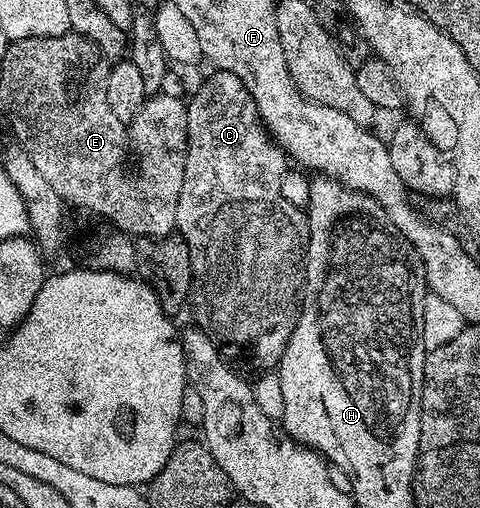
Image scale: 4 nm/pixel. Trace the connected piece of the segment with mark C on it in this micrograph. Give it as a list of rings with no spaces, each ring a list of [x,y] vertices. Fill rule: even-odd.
[[[219,69],[213,70],[211,73],[213,75],[193,93],[192,100],[189,98],[186,103],[188,108],[188,152],[185,157],[185,171],[182,173],[182,187],[178,196],[176,215],[175,230],[180,238],[186,241],[186,245],[190,249],[190,265],[192,266],[190,311],[192,307],[192,315],[196,318],[197,328],[202,329],[212,338],[214,345],[225,359],[229,361],[241,359],[242,362],[249,363],[252,367],[272,369],[279,364],[282,353],[296,328],[296,321],[300,317],[304,285],[304,260],[308,253],[308,217],[301,208],[286,201],[282,186],[282,180],[286,175],[284,150],[264,130],[264,124],[260,122],[260,114],[254,105],[254,97],[250,97],[246,85],[242,85],[242,81],[238,81],[238,77],[234,77],[234,73],[226,73]]]

